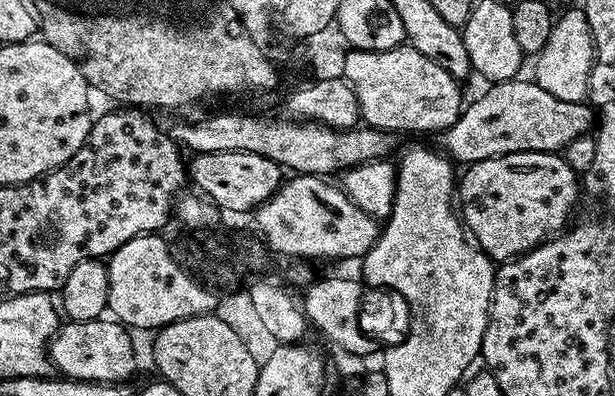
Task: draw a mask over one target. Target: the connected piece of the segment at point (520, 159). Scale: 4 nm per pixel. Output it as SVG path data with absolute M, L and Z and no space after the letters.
M519 152L518 154L502 154L498 158L486 158L482 162L474 162L463 169L464 177L459 177L458 183L454 188L454 204L458 209L459 219L466 229L467 235L471 237L477 248L485 252L493 261L503 262L511 260L513 256L519 256L521 252L528 252L532 248L537 248L546 240L565 231L569 227L572 214L572 207L576 204L576 199L582 196L582 184L576 173L563 158L563 155L555 152Z

